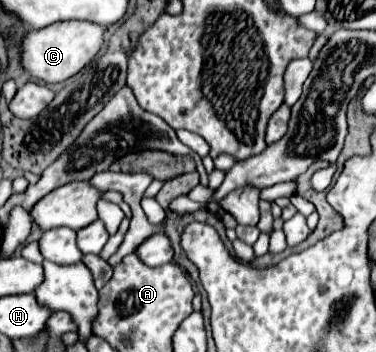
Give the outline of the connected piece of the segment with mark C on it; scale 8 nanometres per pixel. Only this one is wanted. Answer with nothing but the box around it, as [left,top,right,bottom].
[23,21,105,85]

